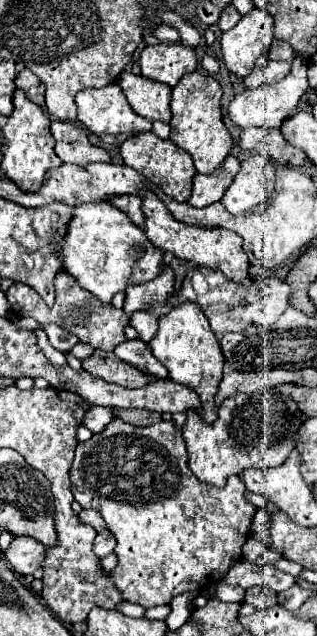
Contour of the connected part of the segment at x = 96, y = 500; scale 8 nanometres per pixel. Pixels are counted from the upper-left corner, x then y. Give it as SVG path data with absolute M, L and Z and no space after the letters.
M114 419L102 433L90 441L78 443L70 469L74 499L84 509L98 511L116 539L118 563L110 571L112 585L130 603L142 607L166 605L174 595L204 589L218 583L232 565L242 559L242 545L248 539L256 507L246 501L246 487L238 475L228 477L222 489L202 485L186 465L186 447L180 429L172 421L158 421L148 427L136 427Z

